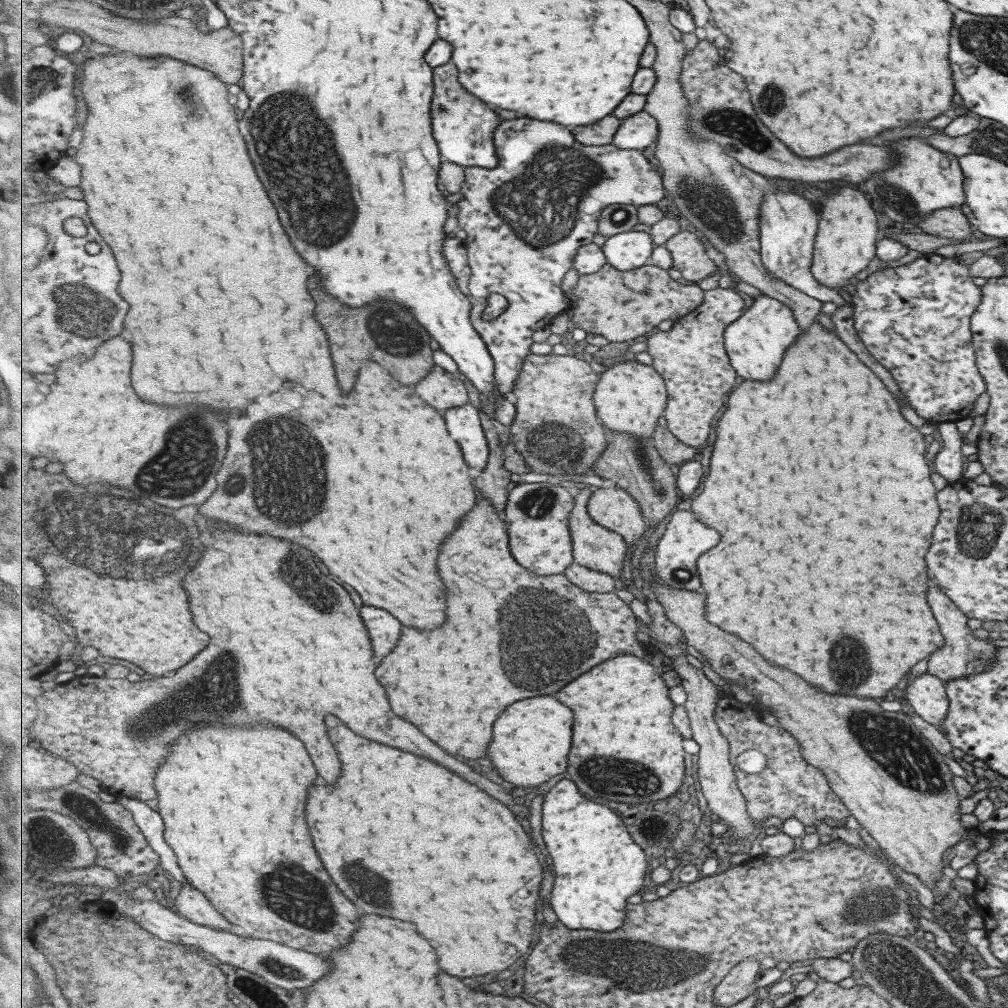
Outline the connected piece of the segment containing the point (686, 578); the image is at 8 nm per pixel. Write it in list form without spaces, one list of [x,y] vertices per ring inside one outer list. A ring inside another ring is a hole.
[[[683,508],[671,514],[666,522],[665,532],[656,546],[654,556],[656,574],[673,588],[699,590],[701,578],[699,578],[699,570],[697,570],[697,560],[701,554],[709,552],[711,548],[715,548],[721,542],[721,534],[715,528],[709,528],[703,522],[699,522],[693,512],[683,510]]]

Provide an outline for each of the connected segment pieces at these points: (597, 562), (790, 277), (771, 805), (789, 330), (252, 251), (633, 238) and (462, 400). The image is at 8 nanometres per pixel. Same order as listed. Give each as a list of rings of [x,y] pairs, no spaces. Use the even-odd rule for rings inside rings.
[[[573,486],[576,497],[576,505],[570,514],[570,529],[574,539],[574,562],[587,568],[619,576],[623,572],[623,562],[629,555],[627,554],[627,542],[624,536],[618,532],[613,532],[610,528],[597,524],[594,517],[588,511],[591,495],[594,488],[587,486]]]
[[[773,191],[762,202],[761,244],[764,266],[791,288],[822,302],[842,306],[847,298],[831,290],[811,276],[811,246],[816,235],[818,217],[810,200],[795,192]]]
[[[721,693],[715,718],[721,732],[730,742],[730,761],[734,766],[739,788],[748,802],[749,815],[758,824],[770,817],[779,818],[781,822],[795,818],[803,827],[812,828],[817,821],[841,823],[848,810],[827,783],[821,769],[805,760],[801,755],[801,748],[797,746],[797,740],[789,738],[779,726],[766,726],[761,719],[761,712],[758,703],[739,702],[731,693]],[[747,750],[758,750],[766,757],[765,768],[756,774],[747,774],[739,768],[739,756]]]
[[[762,294],[753,299],[751,308],[741,318],[726,328],[726,350],[739,376],[745,380],[769,380],[775,376],[781,354],[799,338],[798,324],[793,317],[787,305]]]
[[[81,56],[85,72],[80,75],[80,94],[83,102],[89,106],[89,116],[82,123],[81,147],[76,150],[74,159],[81,165],[81,190],[89,204],[89,213],[92,223],[97,226],[111,248],[115,248],[115,258],[123,272],[123,284],[119,292],[131,304],[131,312],[127,316],[127,330],[133,336],[135,346],[135,364],[133,364],[133,384],[143,400],[153,404],[203,404],[227,414],[243,414],[247,412],[249,404],[257,400],[265,392],[265,388],[273,388],[271,382],[275,378],[283,378],[283,370],[291,366],[293,370],[293,384],[305,386],[315,390],[317,394],[333,400],[333,404],[343,404],[341,386],[335,376],[333,358],[329,350],[329,338],[315,318],[317,302],[309,294],[307,282],[311,276],[309,264],[303,256],[295,250],[285,232],[277,208],[271,202],[263,182],[257,176],[253,160],[247,150],[247,142],[239,130],[239,114],[236,106],[229,106],[228,84],[210,70],[171,57],[137,58],[137,56],[103,56],[87,60],[89,56]]]
[[[631,231],[608,237],[602,247],[609,264],[630,271],[649,264],[656,244],[650,231]]]
[[[435,366],[425,379],[417,383],[417,392],[442,411],[469,403],[463,380],[459,380],[457,373],[447,372],[441,366]]]

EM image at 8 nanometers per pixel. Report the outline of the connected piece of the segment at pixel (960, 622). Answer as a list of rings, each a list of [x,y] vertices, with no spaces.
[[[935,586],[927,588],[927,604],[939,624],[939,632],[943,636],[943,648],[939,648],[935,654],[929,656],[926,673],[945,683],[951,679],[983,672],[983,669],[986,669],[994,661],[994,652],[998,651],[999,647],[987,643],[989,637],[986,639],[972,637],[973,630],[965,624],[968,618],[955,607],[951,600],[943,596],[943,592],[939,592],[939,588],[935,588]]]

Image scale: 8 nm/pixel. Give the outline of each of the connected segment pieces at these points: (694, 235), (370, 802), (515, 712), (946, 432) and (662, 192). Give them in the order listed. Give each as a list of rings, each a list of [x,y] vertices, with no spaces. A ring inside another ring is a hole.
[[[681,231],[665,244],[672,252],[674,268],[680,271],[681,277],[690,283],[697,283],[719,272],[717,264],[709,258],[703,246],[703,239],[697,232]]]
[[[337,716],[327,720],[327,728],[331,728],[331,740],[335,740],[335,748],[339,748],[339,758],[343,760],[343,780],[327,786],[315,784],[315,788],[311,788],[311,800],[307,800],[307,818],[311,824],[311,834],[315,836],[315,846],[319,848],[319,856],[323,856],[335,884],[339,884],[339,888],[343,888],[343,892],[347,892],[347,896],[351,896],[351,900],[355,900],[355,904],[359,904],[359,908],[367,914],[383,914],[405,922],[415,920],[413,924],[419,926],[419,932],[427,936],[428,942],[431,940],[429,943],[435,948],[439,965],[443,967],[441,970],[446,974],[465,978],[485,976],[489,972],[507,970],[511,964],[519,964],[523,956],[531,956],[540,937],[539,896],[543,896],[543,856],[539,856],[535,840],[531,840],[531,834],[523,828],[523,820],[519,820],[511,808],[485,794],[479,784],[471,784],[471,780],[457,776],[433,760],[357,736]]]
[[[535,696],[527,700],[519,700],[519,704],[511,704],[507,712],[499,718],[499,724],[495,724],[495,744],[491,744],[491,760],[499,774],[513,782],[515,786],[541,786],[555,778],[558,774],[567,772],[567,756],[571,752],[571,738],[573,738],[573,710],[553,696]]]
[[[955,422],[938,423],[941,437],[941,450],[935,453],[935,472],[948,483],[962,477],[963,459],[961,458],[962,434],[957,432]]]
[[[517,118],[517,120],[505,120],[495,132],[495,144],[498,149],[498,156],[500,157],[499,166],[497,168],[481,168],[481,167],[467,167],[466,179],[462,186],[462,199],[457,202],[458,204],[458,226],[457,229],[466,232],[464,243],[467,247],[469,257],[469,267],[471,270],[468,290],[471,295],[471,322],[478,332],[482,334],[483,341],[486,341],[490,353],[494,357],[494,376],[496,380],[496,394],[491,397],[490,394],[480,395],[481,404],[483,404],[484,411],[495,419],[497,415],[496,408],[497,398],[505,396],[513,392],[514,384],[518,382],[518,376],[521,375],[523,364],[526,363],[526,356],[531,354],[529,348],[533,344],[533,331],[539,330],[541,327],[547,327],[549,322],[564,312],[573,307],[573,303],[565,296],[565,291],[561,288],[565,274],[574,268],[574,262],[578,255],[578,250],[585,245],[591,244],[595,234],[598,232],[599,219],[601,218],[603,210],[610,204],[632,204],[638,207],[646,207],[647,205],[657,204],[659,200],[663,200],[668,194],[666,187],[663,184],[663,177],[661,169],[655,169],[651,166],[651,162],[643,156],[643,151],[640,150],[625,150],[615,146],[611,143],[599,148],[591,148],[591,146],[583,146],[581,142],[577,142],[571,134],[571,130],[563,124],[555,124],[555,122],[543,122],[543,120],[531,120],[531,118]],[[499,293],[502,294],[509,302],[510,307],[498,319],[488,321],[482,318],[483,311],[486,310],[488,301],[491,295]]]

